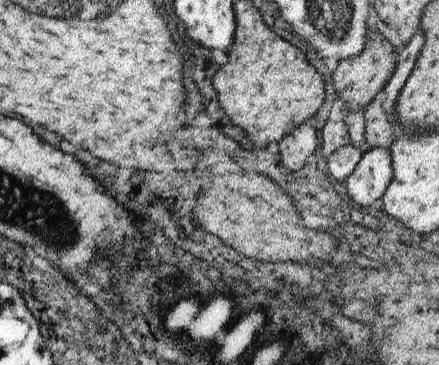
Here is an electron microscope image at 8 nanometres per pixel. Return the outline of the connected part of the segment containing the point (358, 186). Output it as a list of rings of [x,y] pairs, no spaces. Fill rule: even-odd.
[[[368,148],[358,160],[353,172],[344,180],[345,192],[357,204],[371,204],[385,193],[392,177],[390,150]]]

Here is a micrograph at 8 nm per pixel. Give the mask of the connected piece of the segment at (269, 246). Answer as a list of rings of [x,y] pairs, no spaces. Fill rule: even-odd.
[[[243,172],[243,176],[239,176],[239,186],[235,184],[235,188],[225,184],[225,174],[221,174],[219,184],[211,184],[209,190],[203,190],[201,202],[191,208],[191,214],[199,228],[213,232],[225,244],[233,246],[245,256],[257,256],[259,260],[317,264],[331,262],[337,252],[335,246],[331,248],[331,236],[305,228],[289,196],[255,172]]]

